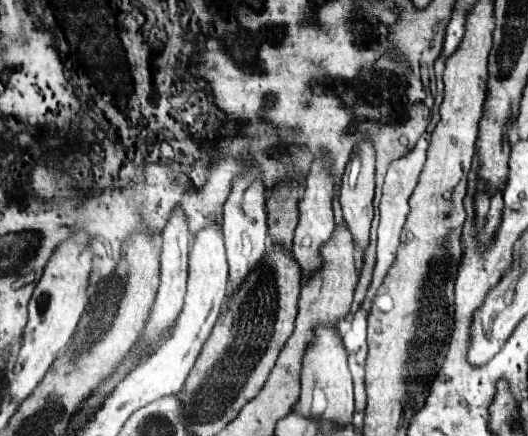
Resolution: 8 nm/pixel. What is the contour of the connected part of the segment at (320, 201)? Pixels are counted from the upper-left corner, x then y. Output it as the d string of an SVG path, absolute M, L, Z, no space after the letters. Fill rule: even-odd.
M320 159L314 161L312 171L306 179L306 191L302 201L298 203L300 207L300 221L294 233L294 259L298 261L300 269L302 269L302 279L310 279L310 275L314 275L316 269L322 269L322 255L320 255L320 247L330 241L332 233L334 233L334 213L332 213L332 197L334 197L334 187L330 181L330 175L324 171L324 163Z

